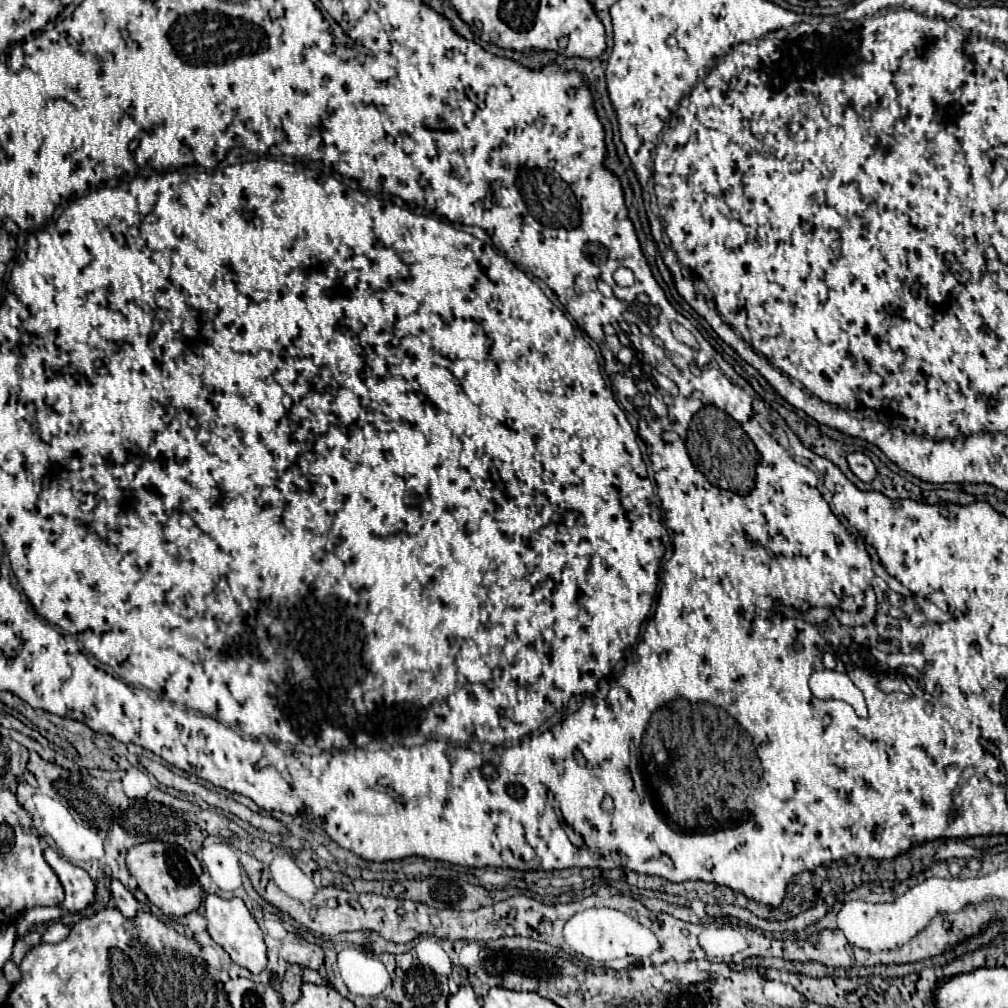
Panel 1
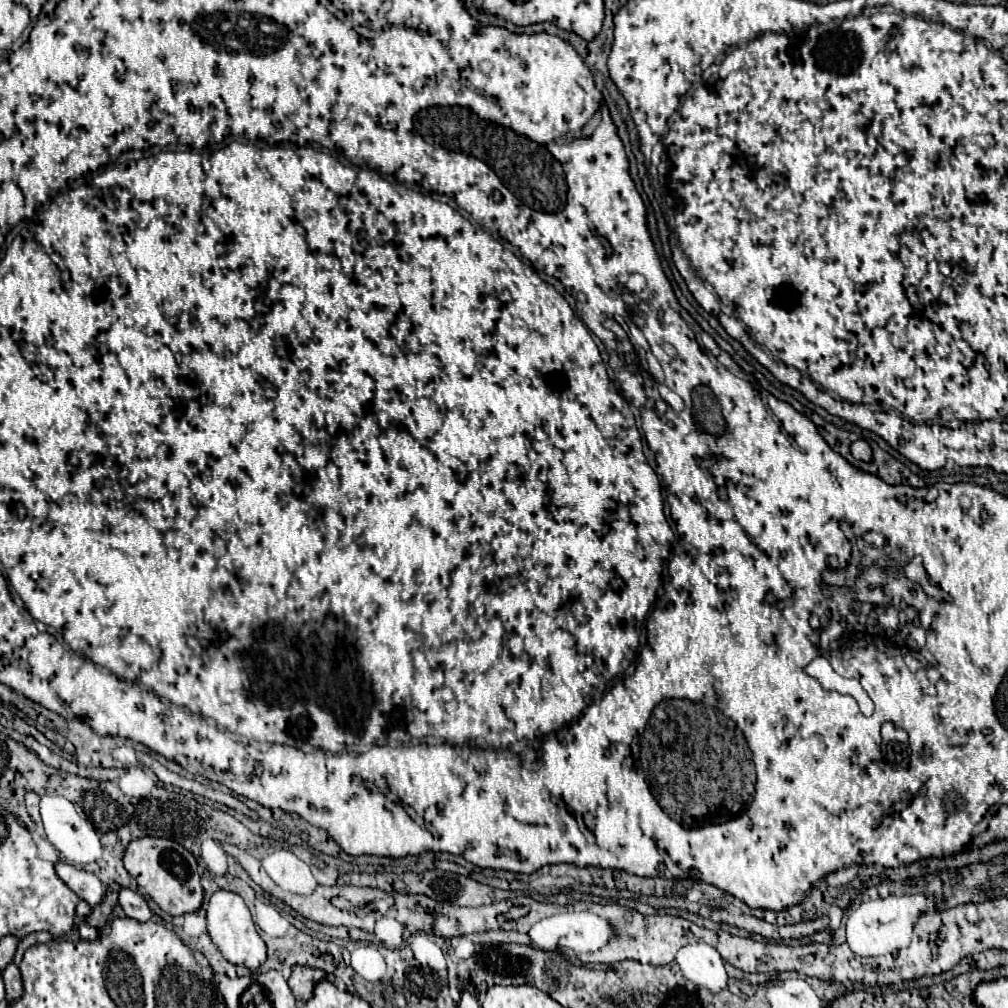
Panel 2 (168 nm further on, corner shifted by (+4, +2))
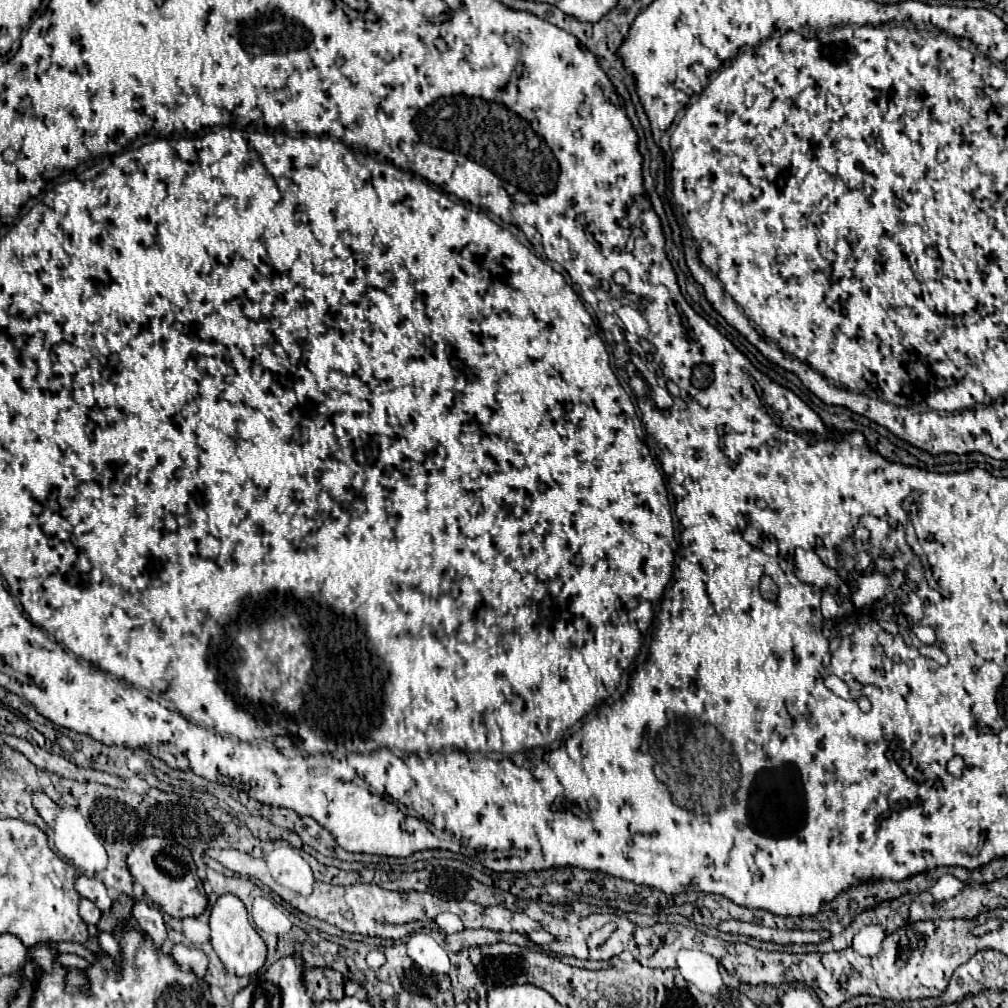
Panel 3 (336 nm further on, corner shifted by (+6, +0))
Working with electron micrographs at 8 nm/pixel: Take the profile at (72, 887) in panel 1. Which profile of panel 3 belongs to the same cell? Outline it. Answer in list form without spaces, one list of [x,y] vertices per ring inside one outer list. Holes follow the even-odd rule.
[[[80,875],[80,877],[76,879],[76,889],[78,889],[78,893],[80,893],[82,897],[90,899],[92,903],[96,903],[96,907],[98,907],[102,913],[108,913],[108,911],[110,911],[112,899],[108,897],[108,891],[106,891],[106,887],[104,887],[102,881]]]

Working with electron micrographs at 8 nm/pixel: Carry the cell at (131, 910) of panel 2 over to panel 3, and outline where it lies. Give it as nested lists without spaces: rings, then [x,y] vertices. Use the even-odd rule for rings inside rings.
[[[134,903],[132,915],[140,923],[142,931],[146,931],[158,947],[162,947],[166,943],[166,925],[164,925],[162,915],[160,915],[158,909],[154,909],[146,903]]]

